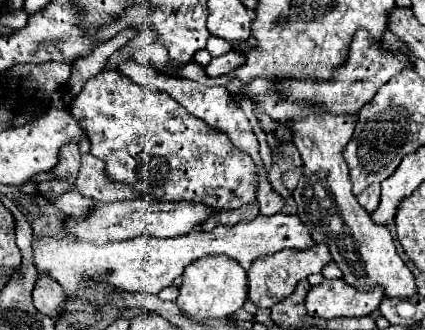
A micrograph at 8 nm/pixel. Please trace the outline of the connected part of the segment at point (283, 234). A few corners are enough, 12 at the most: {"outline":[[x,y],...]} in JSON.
{"outline":[[277,213],[173,239],[37,239],[65,293],[89,277],[157,295],[207,255],[243,269],[315,241]]}

